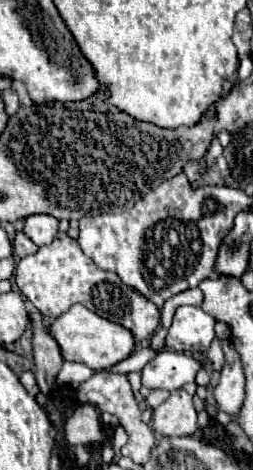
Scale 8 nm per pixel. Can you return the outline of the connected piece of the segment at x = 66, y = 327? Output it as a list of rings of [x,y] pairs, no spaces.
[[[79,303],[73,305],[65,315],[55,319],[49,331],[57,339],[63,359],[83,363],[91,369],[111,369],[119,361],[127,359],[135,349],[135,337],[129,329],[99,317],[97,313],[89,311],[85,305],[79,305]]]

